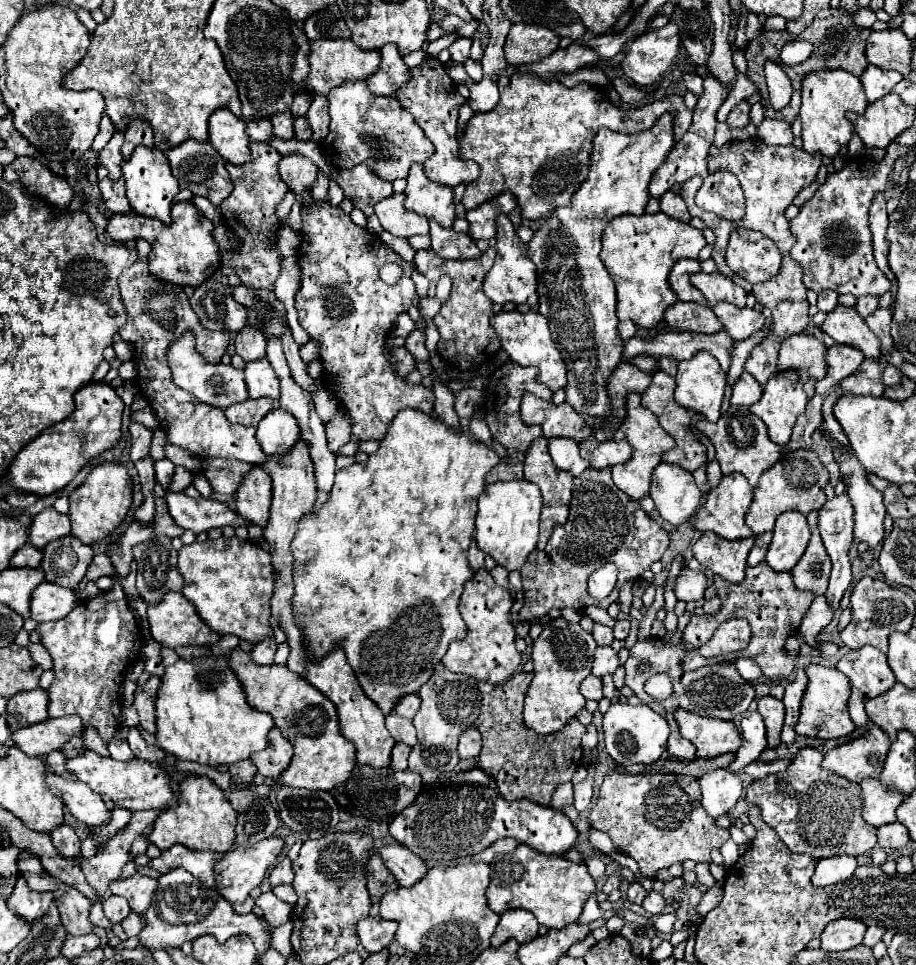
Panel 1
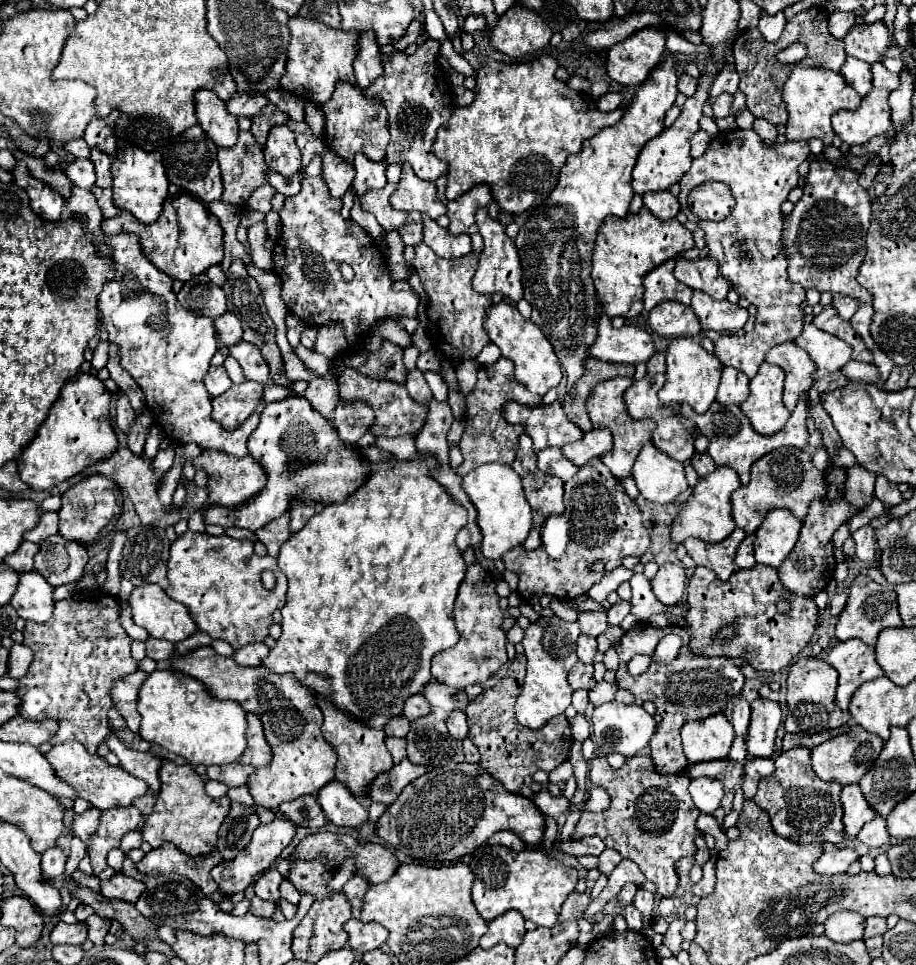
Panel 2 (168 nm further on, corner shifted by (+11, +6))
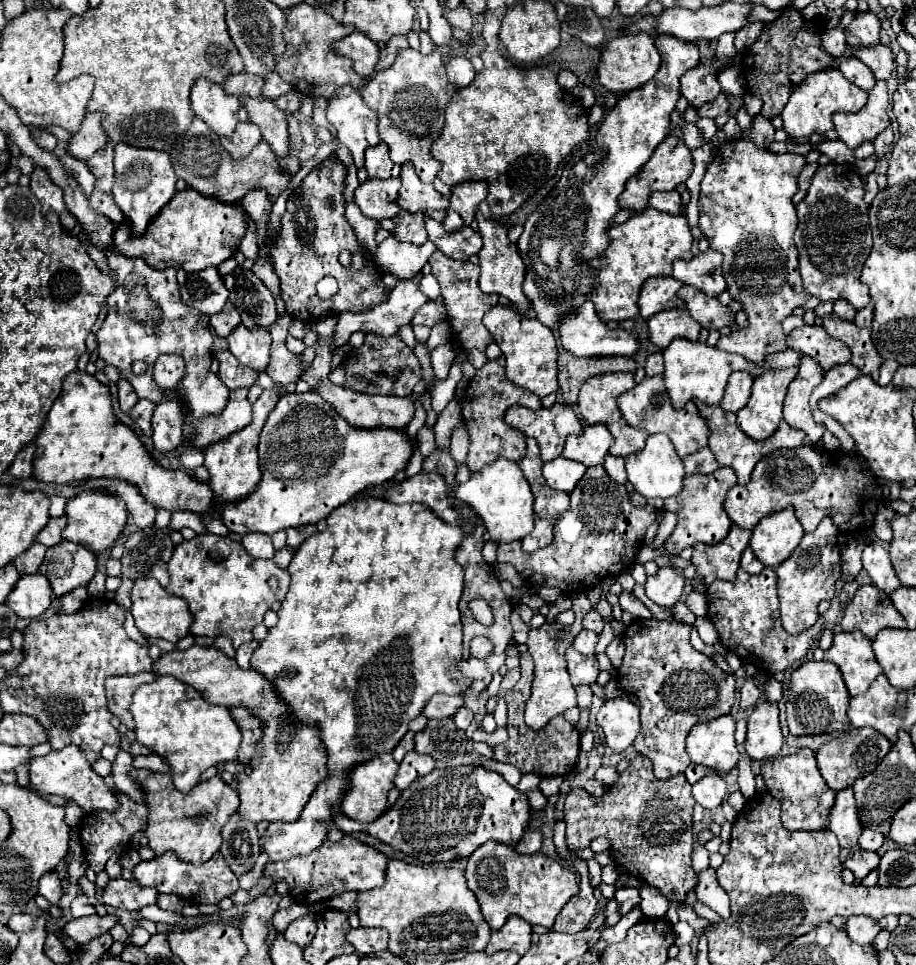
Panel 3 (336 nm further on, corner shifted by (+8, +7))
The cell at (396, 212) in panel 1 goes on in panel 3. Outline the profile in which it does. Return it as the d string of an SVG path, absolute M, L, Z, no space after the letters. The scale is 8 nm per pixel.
M368 178L364 184L360 184L354 192L354 200L360 206L362 214L374 220L382 218L394 218L398 214L398 196L400 180L398 178L388 178L388 180L378 180L378 178Z

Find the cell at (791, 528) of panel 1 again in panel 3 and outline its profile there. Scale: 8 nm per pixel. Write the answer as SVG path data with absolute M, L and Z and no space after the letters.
M782 510L758 522L750 538L750 548L764 566L778 566L794 552L802 536L804 528L794 518L794 512Z

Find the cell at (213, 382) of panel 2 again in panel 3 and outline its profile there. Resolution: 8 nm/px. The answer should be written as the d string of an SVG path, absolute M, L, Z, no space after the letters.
M220 350L220 352L214 352L214 356L220 360L220 370L218 370L218 378L230 388L240 388L240 386L246 386L250 388L254 382L256 382L256 376L258 372L254 370L248 370L246 366L242 366L234 354L230 354L230 350Z

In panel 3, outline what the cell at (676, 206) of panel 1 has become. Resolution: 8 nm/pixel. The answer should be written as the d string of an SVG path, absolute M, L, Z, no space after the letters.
M654 192L648 206L666 214L680 214L680 194L678 192Z

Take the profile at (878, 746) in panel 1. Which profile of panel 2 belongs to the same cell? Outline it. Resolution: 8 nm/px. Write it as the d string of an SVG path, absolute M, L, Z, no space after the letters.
M857 725L851 731L821 743L811 751L813 771L823 781L837 781L839 785L859 783L859 779L871 769L871 765L879 757L881 747L883 747L883 739L879 739L879 735L873 735L873 733L869 733L869 731L865 731L863 727Z

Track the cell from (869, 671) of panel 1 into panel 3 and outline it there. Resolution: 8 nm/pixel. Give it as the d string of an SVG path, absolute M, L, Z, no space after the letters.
M858 630L834 634L832 646L824 652L824 660L840 668L850 696L862 694L882 674L882 666L872 652L872 642Z

